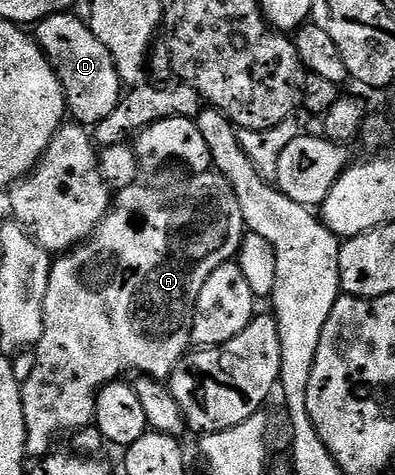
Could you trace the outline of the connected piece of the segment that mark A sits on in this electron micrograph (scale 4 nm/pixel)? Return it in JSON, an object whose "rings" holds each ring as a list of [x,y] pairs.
{"rings":[[[211,171],[199,173],[183,181],[186,181],[183,185],[174,185],[171,189],[162,189],[166,187],[145,189],[142,183],[135,183],[129,185],[127,189],[117,190],[112,201],[113,208],[107,213],[105,220],[98,225],[90,240],[61,254],[51,264],[48,295],[44,299],[44,331],[40,340],[38,340],[34,353],[32,375],[28,375],[28,379],[21,382],[24,423],[26,424],[26,452],[31,458],[41,459],[47,456],[55,448],[54,440],[61,433],[74,435],[79,430],[93,426],[95,424],[94,412],[97,409],[98,392],[105,385],[109,385],[111,381],[125,378],[127,376],[125,373],[145,375],[155,379],[169,378],[170,373],[182,362],[182,358],[191,348],[192,323],[194,322],[194,312],[200,291],[204,287],[204,283],[208,283],[212,271],[216,271],[226,261],[233,261],[237,258],[238,249],[241,247],[248,230],[236,191],[226,177],[217,171]]]}

